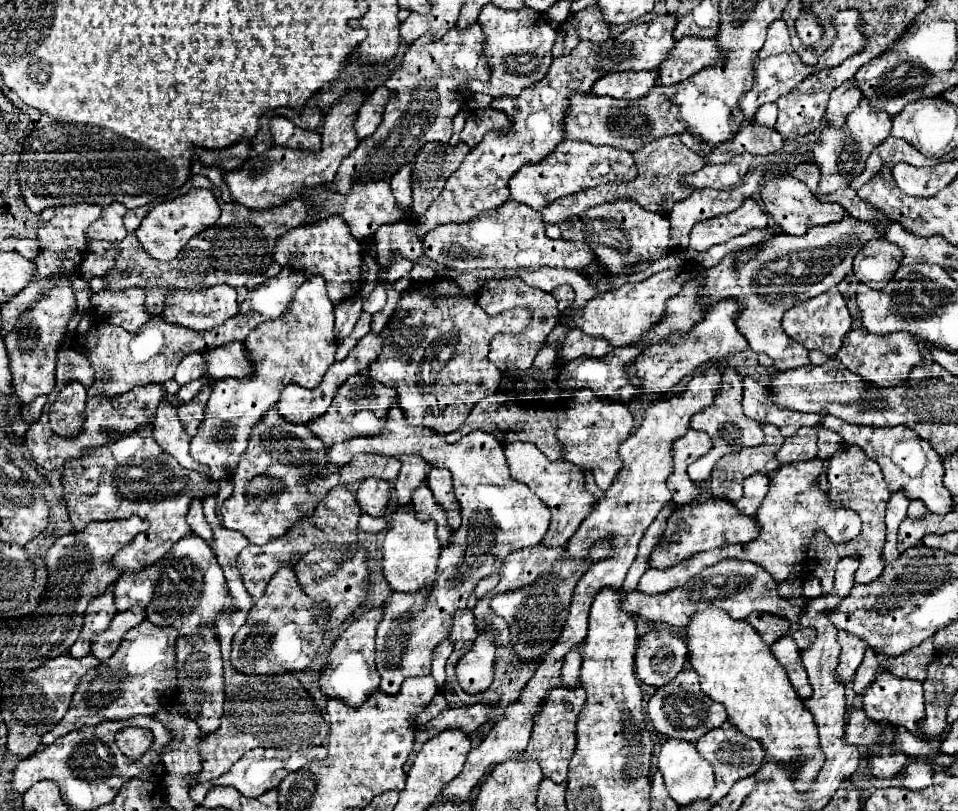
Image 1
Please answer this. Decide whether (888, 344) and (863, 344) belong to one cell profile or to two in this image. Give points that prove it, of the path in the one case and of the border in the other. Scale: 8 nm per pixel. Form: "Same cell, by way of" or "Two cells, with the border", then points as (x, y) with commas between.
Same cell, by way of (876, 343)

